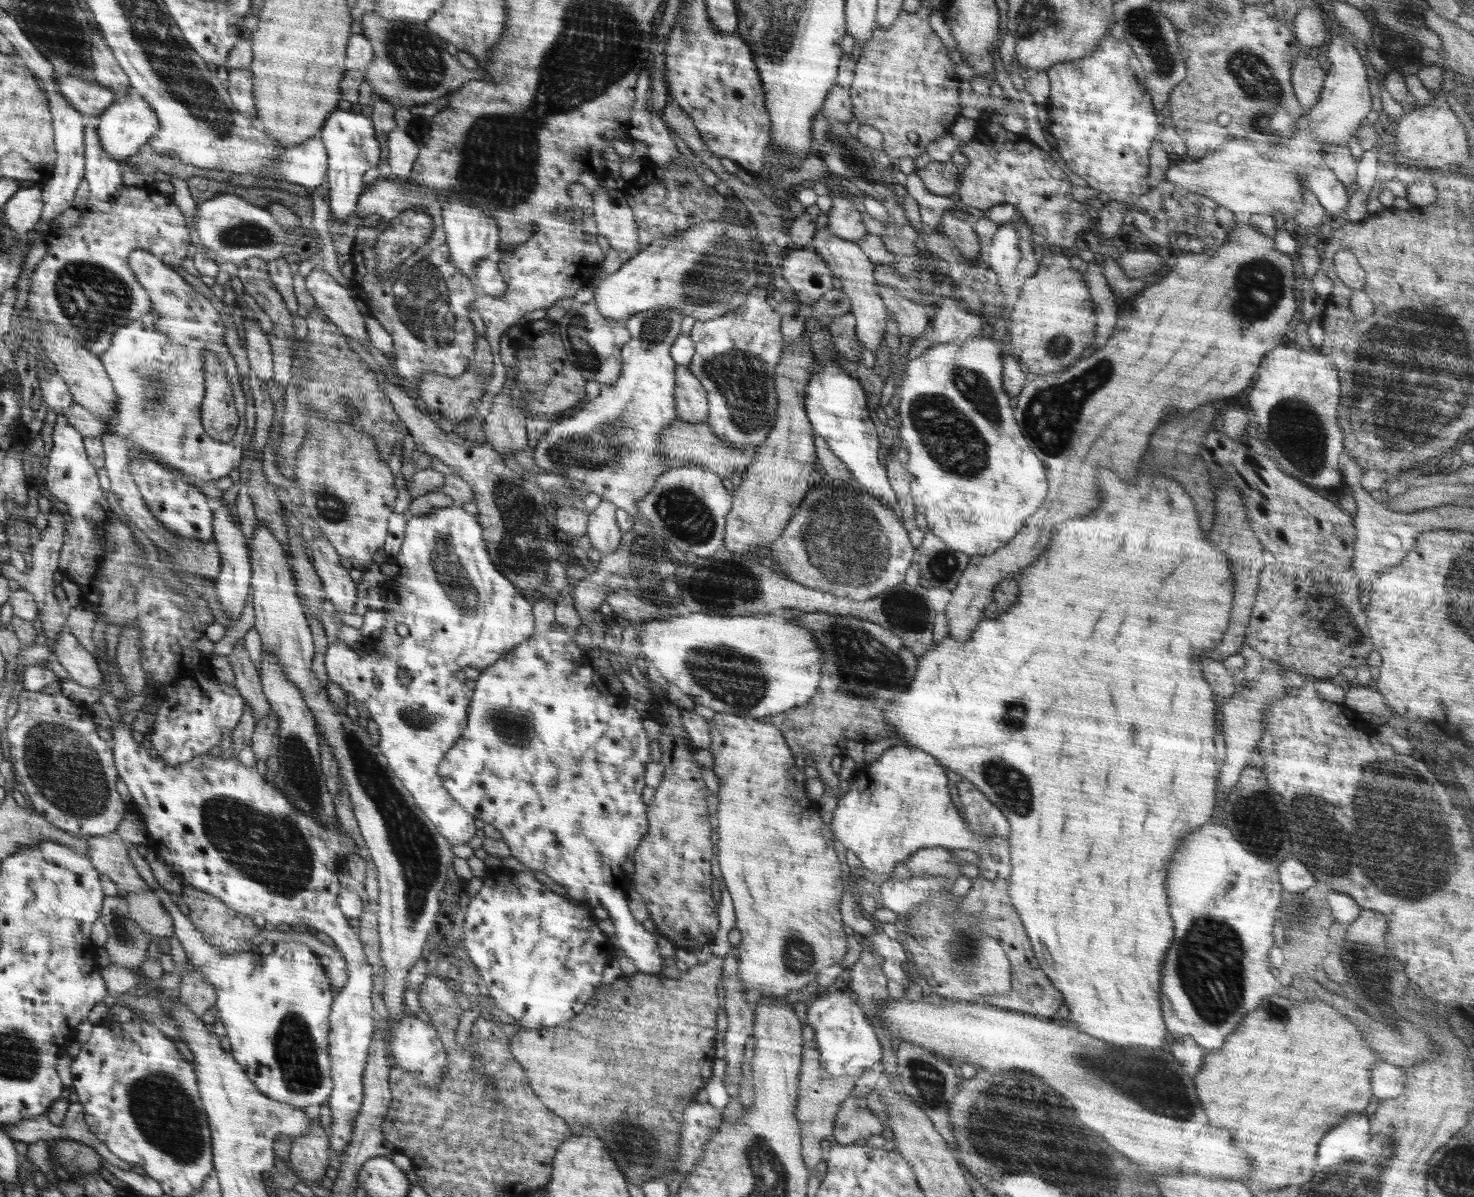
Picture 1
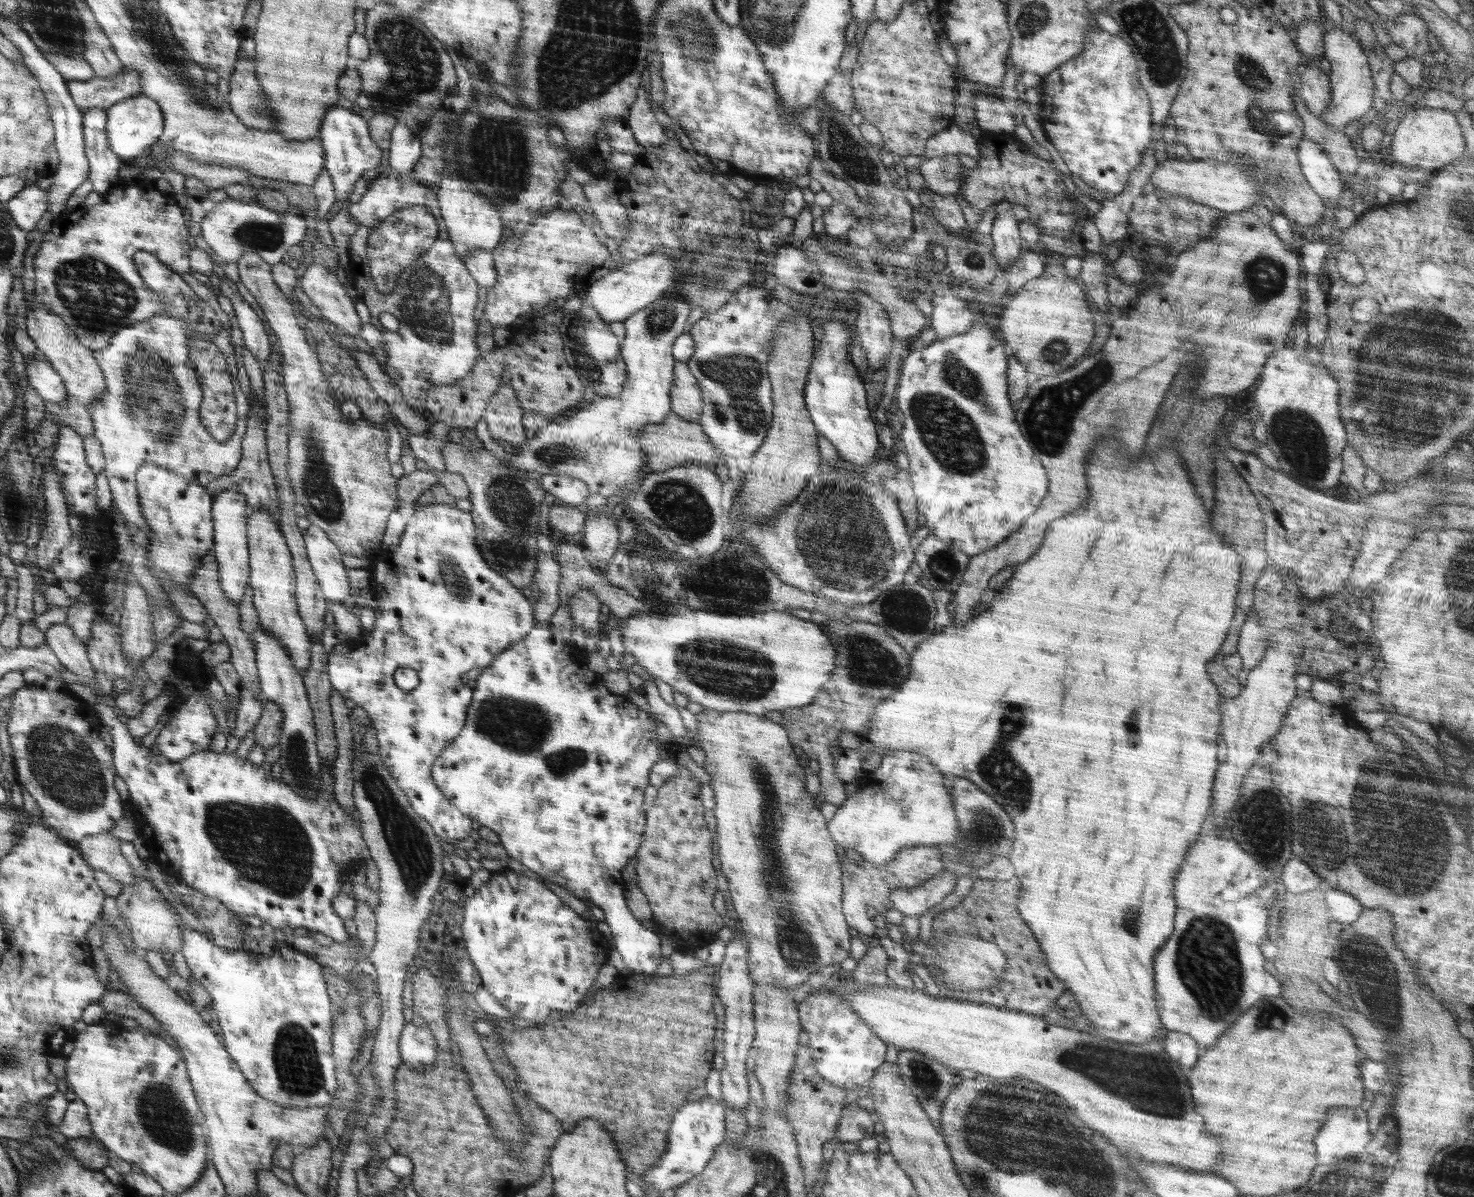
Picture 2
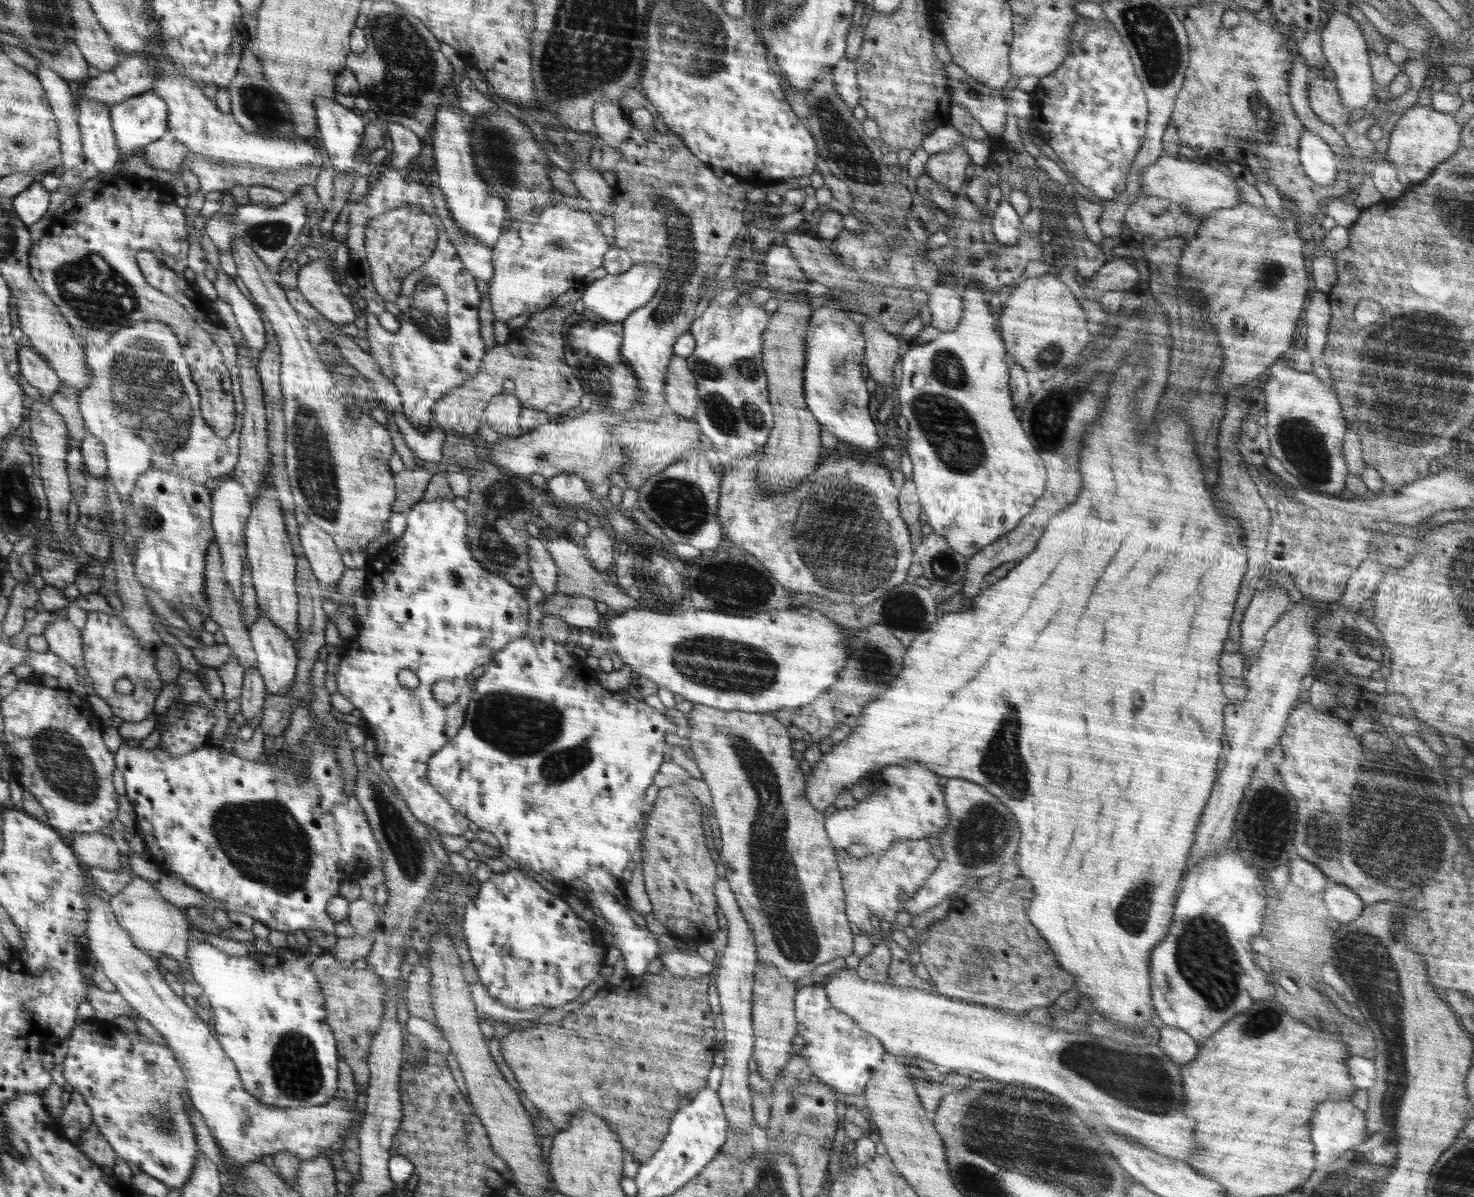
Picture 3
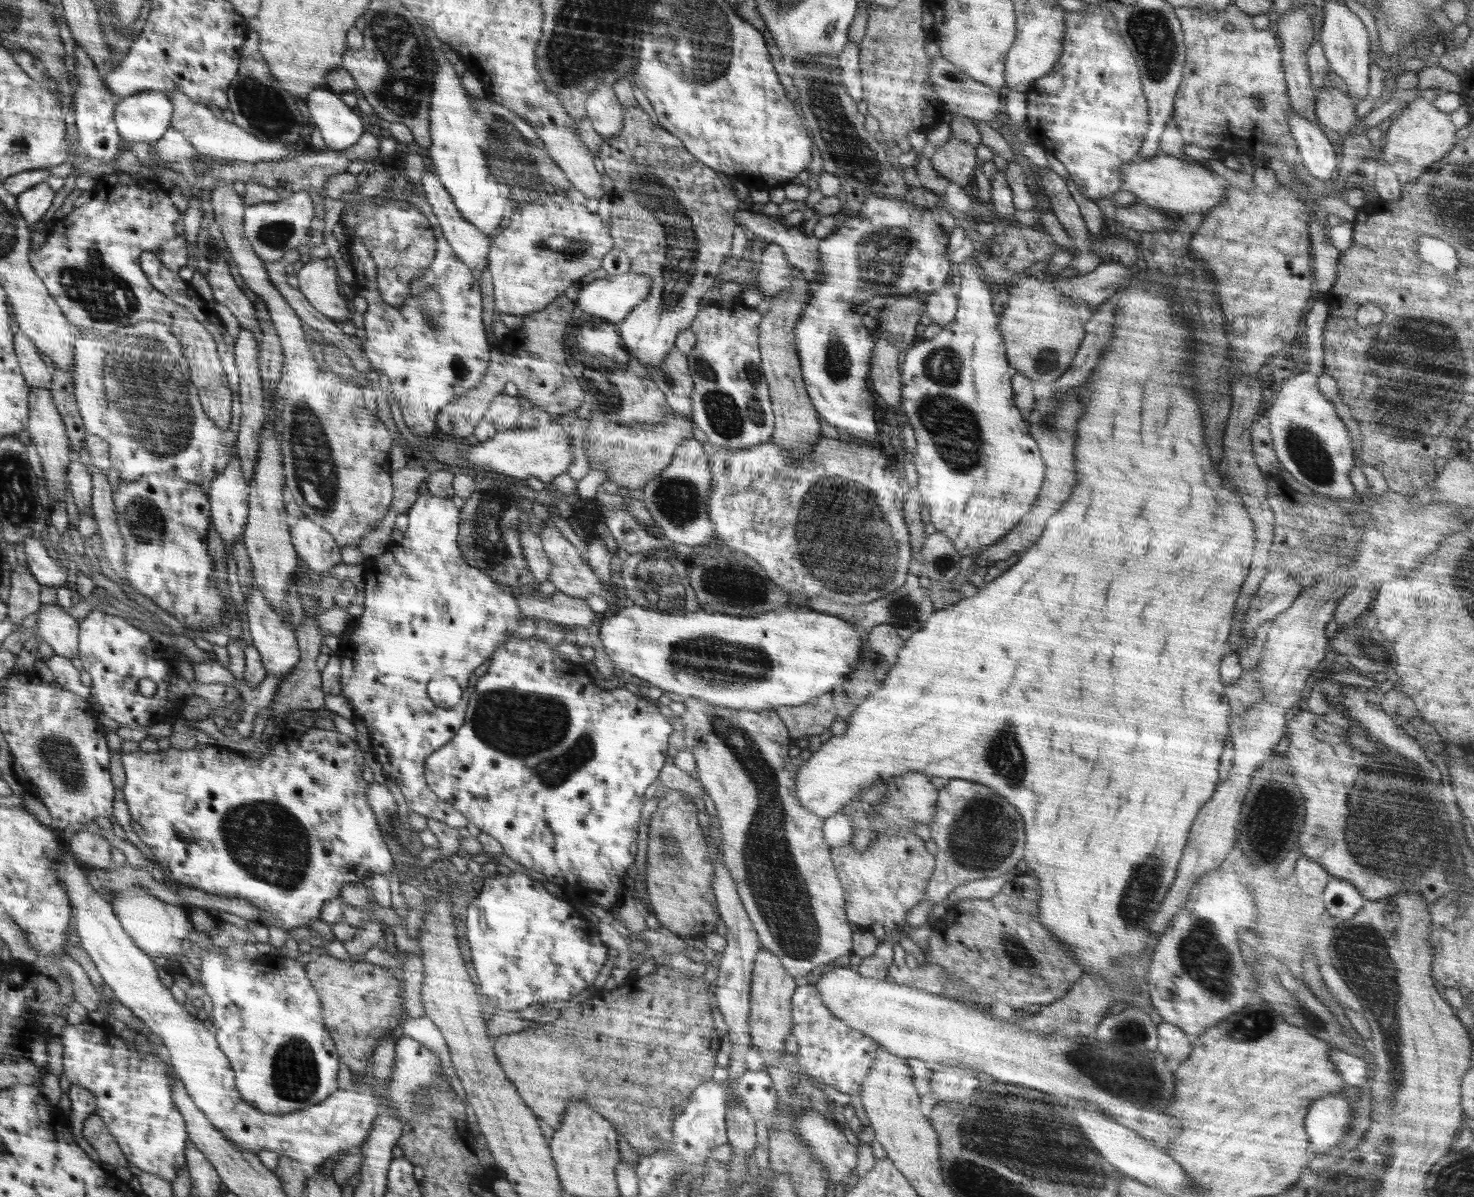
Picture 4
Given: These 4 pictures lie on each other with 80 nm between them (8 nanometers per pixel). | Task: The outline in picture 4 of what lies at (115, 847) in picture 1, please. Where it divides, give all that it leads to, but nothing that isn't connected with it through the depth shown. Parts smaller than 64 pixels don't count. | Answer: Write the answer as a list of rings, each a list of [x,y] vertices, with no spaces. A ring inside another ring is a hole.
[[[88,829],[80,830],[67,841],[72,852],[76,853],[76,858],[86,866],[101,869],[114,868],[112,857],[110,857],[112,846],[102,835],[90,832]]]

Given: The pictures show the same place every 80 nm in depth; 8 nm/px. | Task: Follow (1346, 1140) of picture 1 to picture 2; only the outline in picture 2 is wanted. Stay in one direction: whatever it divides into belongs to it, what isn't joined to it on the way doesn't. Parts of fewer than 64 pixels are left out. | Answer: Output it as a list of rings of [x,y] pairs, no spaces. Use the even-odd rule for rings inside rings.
[[[1330,1108],[1326,1116],[1326,1124],[1322,1124],[1314,1138],[1318,1164],[1334,1164],[1342,1156],[1360,1154],[1371,1143],[1364,1109]]]

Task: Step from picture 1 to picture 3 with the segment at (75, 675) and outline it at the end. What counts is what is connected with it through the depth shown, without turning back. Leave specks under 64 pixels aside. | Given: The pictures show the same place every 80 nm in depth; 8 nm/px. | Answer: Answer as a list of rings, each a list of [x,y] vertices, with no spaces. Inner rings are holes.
[[[57,617],[50,621],[43,636],[49,652],[55,653],[72,668],[85,666],[84,646],[80,640],[80,632],[68,618],[59,619]]]

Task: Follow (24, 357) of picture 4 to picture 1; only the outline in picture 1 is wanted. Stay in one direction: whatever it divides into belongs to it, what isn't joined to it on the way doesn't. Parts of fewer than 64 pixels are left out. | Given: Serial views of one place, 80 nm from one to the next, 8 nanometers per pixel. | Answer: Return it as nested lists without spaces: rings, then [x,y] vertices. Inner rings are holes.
[[[49,364],[41,365],[37,379],[44,402],[54,411],[65,409],[74,403],[68,385]]]

